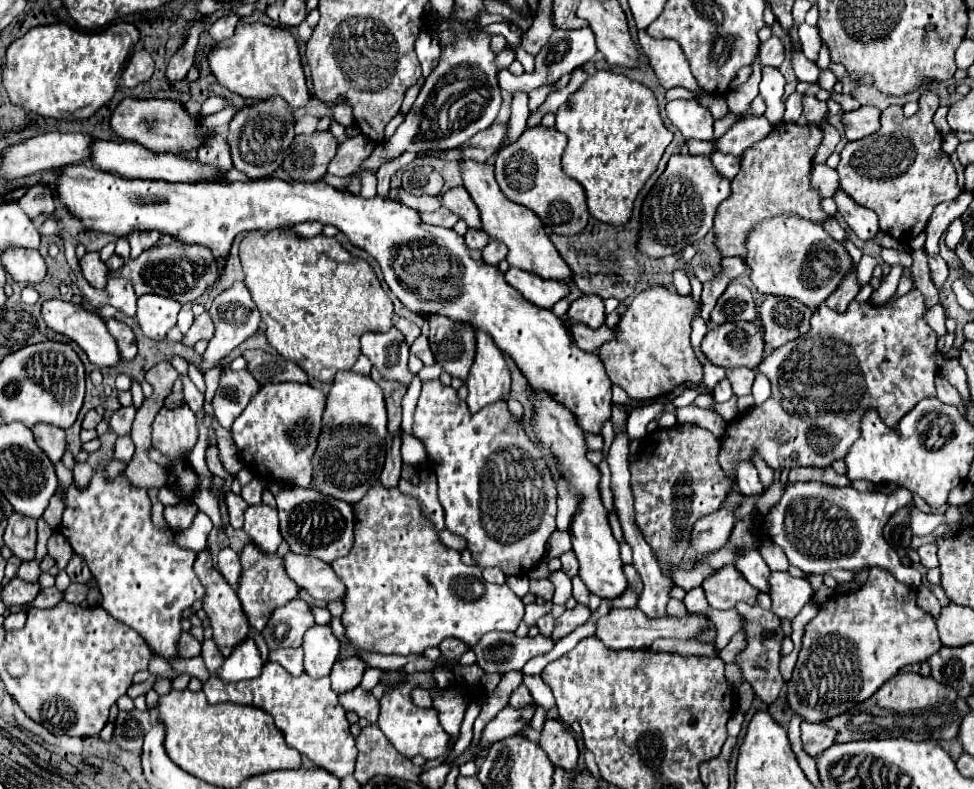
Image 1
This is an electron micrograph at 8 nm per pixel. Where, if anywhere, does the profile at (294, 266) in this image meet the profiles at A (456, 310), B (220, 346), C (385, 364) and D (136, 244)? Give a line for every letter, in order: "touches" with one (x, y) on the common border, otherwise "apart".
A: touches (268, 231)
B: touches (253, 300)
C: touches (371, 331)
D: apart

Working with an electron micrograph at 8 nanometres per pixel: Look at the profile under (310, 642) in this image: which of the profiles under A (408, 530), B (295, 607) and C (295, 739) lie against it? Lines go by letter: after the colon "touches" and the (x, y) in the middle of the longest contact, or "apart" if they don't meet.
A: touches (337, 652)
B: touches (305, 632)
C: touches (314, 677)

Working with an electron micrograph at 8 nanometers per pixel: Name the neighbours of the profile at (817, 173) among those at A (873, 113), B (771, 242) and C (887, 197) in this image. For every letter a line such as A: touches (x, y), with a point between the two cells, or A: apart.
A: apart
B: apart
C: touches (838, 177)

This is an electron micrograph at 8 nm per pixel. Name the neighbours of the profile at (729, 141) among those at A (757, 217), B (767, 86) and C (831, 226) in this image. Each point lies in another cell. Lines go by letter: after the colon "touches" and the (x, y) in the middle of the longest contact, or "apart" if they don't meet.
A: touches (757, 142)
B: touches (768, 121)
C: apart

